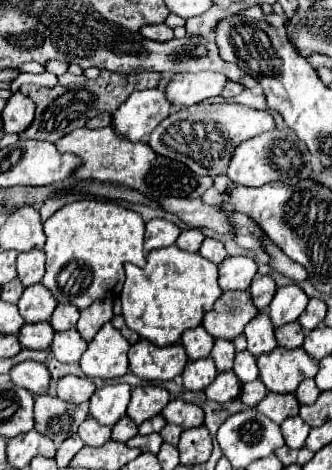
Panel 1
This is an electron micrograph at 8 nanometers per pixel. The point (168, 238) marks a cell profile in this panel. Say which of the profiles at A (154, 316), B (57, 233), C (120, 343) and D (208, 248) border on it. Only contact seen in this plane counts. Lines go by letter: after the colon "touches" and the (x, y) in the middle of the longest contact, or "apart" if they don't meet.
A: touches (161, 247)
B: touches (143, 238)
C: apart
D: apart

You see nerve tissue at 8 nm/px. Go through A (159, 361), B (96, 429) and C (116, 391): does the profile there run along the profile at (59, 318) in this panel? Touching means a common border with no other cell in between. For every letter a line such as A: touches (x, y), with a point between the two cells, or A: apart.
A: apart
B: apart
C: apart

